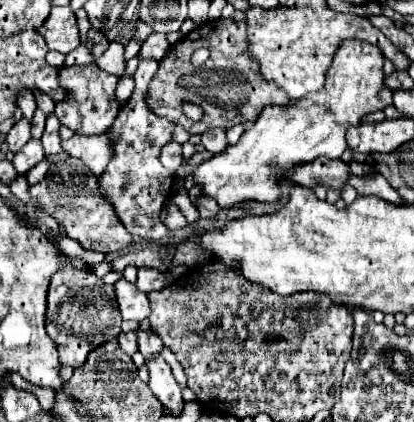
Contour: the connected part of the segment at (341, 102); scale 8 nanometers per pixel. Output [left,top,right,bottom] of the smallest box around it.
[193,41,393,209]

